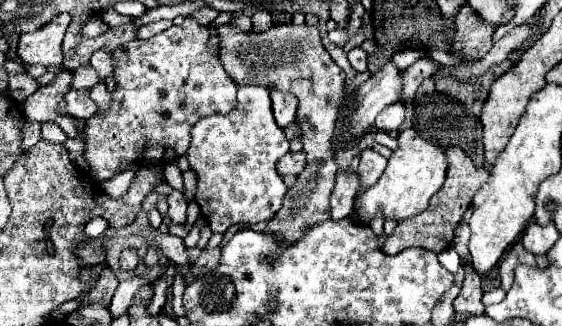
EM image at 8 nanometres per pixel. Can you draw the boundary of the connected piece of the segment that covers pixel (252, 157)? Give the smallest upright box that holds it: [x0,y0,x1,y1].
[185,85,289,233]

